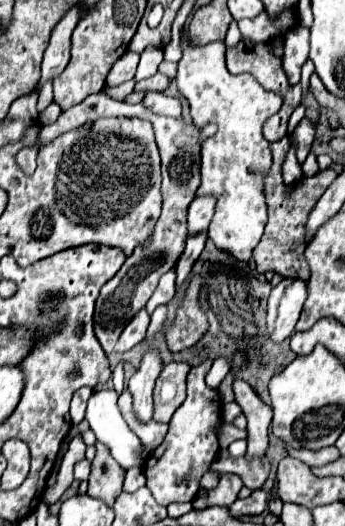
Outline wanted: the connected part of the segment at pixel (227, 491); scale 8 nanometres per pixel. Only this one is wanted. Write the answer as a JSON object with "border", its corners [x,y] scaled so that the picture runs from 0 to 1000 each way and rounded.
{"border":[[[641,901],[641,916],[629,928],[617,928],[600,947],[565,947],[559,951],[559,966],[600,966],[617,958],[635,962],[670,962],[687,951],[693,932],[704,928],[699,905],[687,901]]]}

